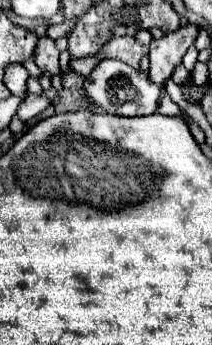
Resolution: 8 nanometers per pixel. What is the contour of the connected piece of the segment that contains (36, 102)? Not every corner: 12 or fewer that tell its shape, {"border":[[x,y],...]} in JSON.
{"border":[[27,94],[17,110],[27,122],[49,106],[47,94]]}

